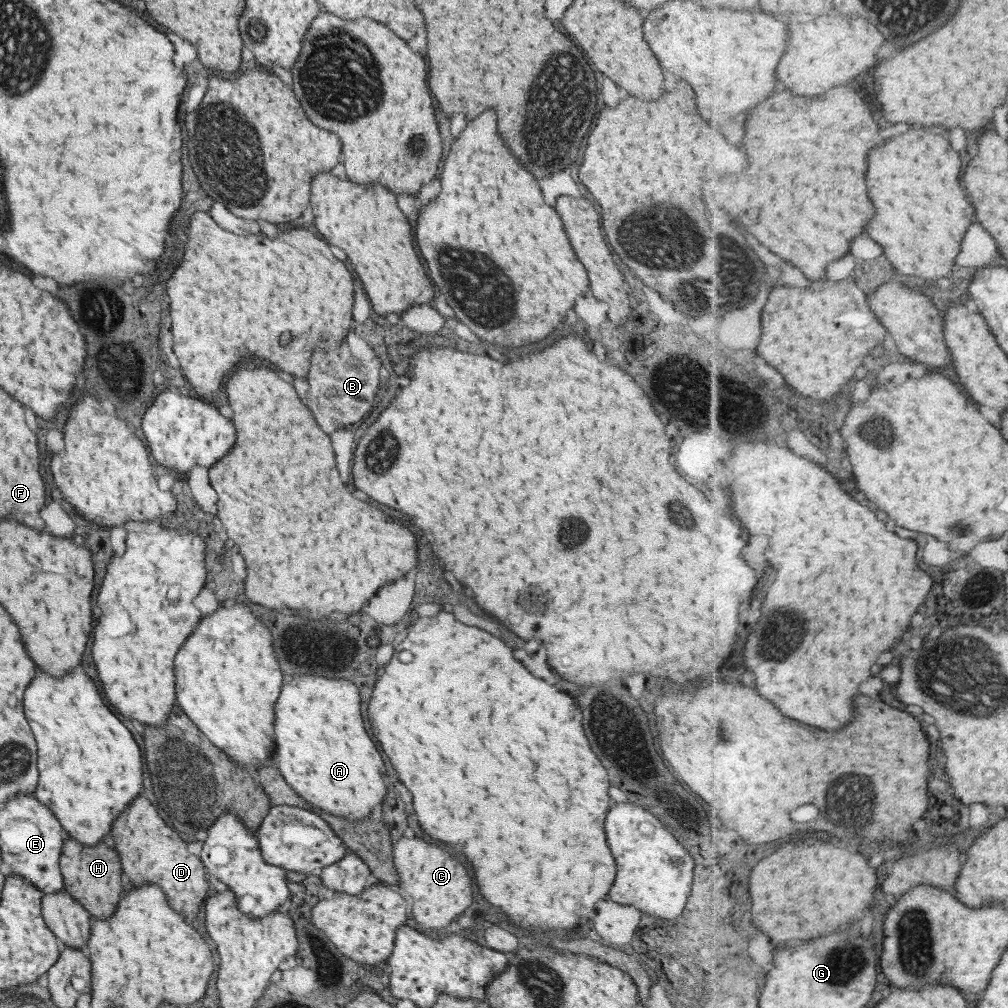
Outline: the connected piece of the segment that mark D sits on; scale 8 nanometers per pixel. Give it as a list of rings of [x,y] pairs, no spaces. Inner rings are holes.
[[[146,798],[134,800],[134,804],[116,820],[109,842],[121,860],[122,872],[128,876],[132,888],[155,884],[168,898],[170,908],[186,918],[194,918],[200,904],[208,896],[210,885],[207,871],[199,855],[195,855],[179,835],[177,829],[168,827],[156,808]]]

